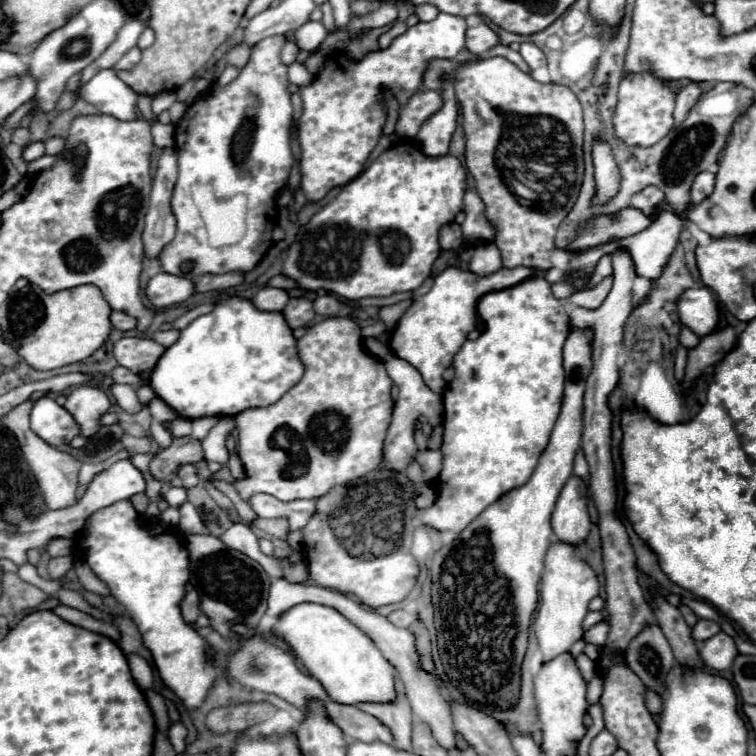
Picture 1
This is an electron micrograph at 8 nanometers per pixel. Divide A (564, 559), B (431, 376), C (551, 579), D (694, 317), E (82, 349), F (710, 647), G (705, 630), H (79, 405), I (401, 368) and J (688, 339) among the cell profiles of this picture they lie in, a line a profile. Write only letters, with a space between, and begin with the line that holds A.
A C
B
D
E
F
G
H
I
J

